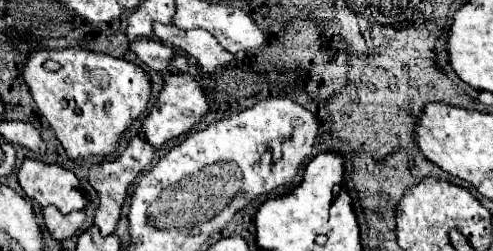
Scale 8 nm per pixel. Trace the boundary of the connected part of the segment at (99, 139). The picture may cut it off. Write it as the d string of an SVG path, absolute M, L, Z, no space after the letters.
M80 47L60 51L40 49L36 53L30 53L22 69L22 77L30 89L34 103L54 129L58 141L62 143L70 159L84 159L92 155L104 157L116 151L120 135L126 131L126 127L132 125L132 121L142 113L142 109L146 109L150 97L150 77L140 67L124 59L114 59L110 55L86 51Z

